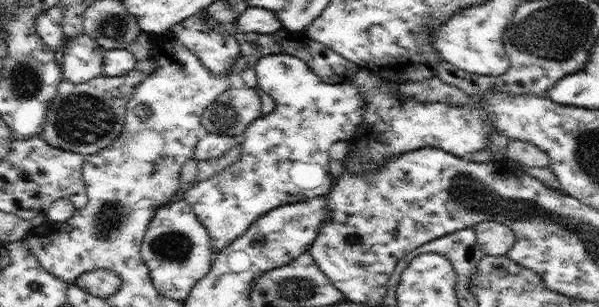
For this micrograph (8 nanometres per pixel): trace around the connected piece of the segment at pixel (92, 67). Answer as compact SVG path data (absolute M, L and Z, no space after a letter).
M84 32L68 37L59 56L63 80L78 84L102 75L103 50L96 40Z

